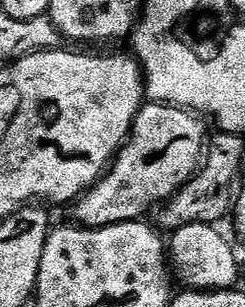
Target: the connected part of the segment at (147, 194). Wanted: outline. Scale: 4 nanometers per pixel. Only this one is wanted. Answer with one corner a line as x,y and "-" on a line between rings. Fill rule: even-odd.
146,102
141,105
141,113
135,118
133,129
125,140
108,172
89,189
77,197
71,211
78,225
83,228
102,228
112,224
122,224
128,220
141,220
149,211
160,209
166,200
177,193
197,175
203,164
207,151
206,121
200,115
187,111
185,108
173,108
170,104

